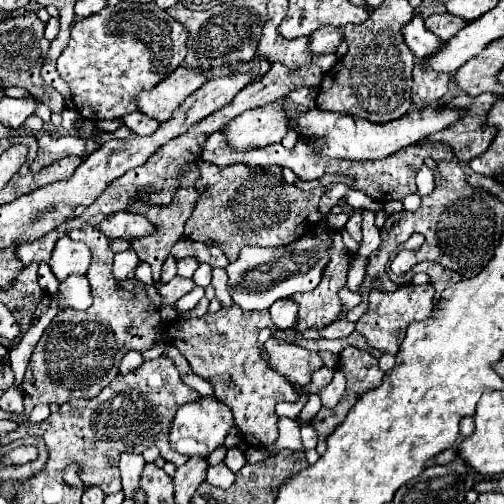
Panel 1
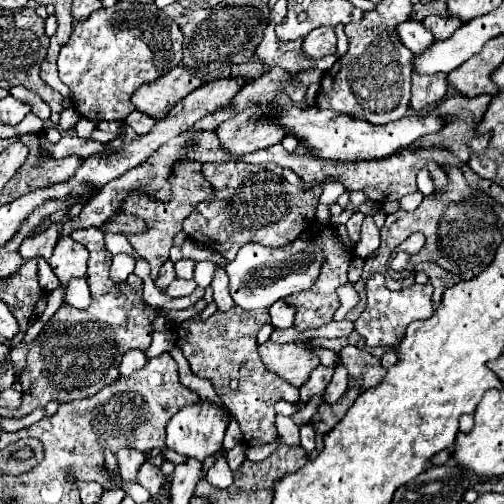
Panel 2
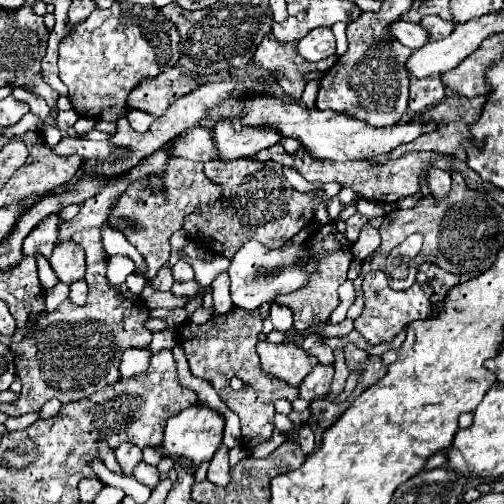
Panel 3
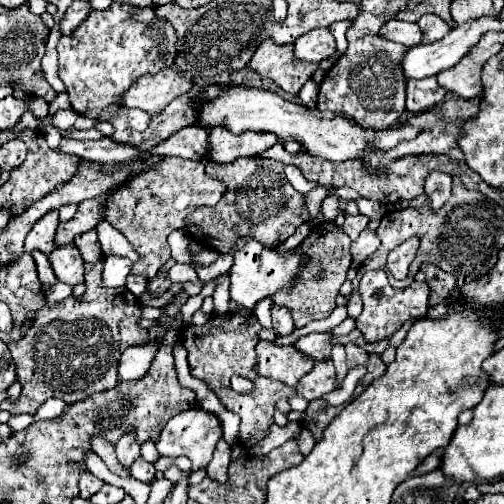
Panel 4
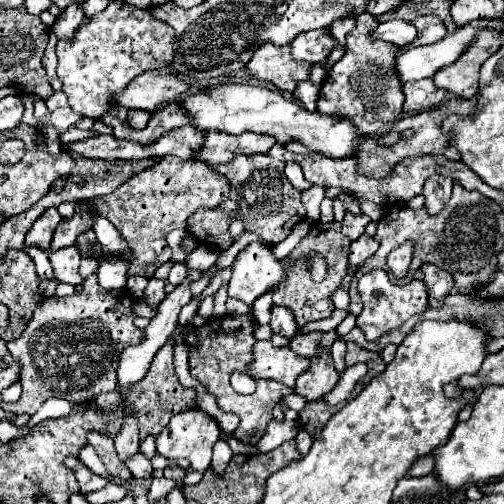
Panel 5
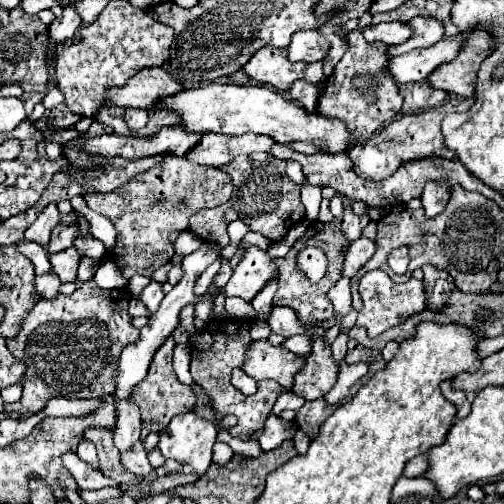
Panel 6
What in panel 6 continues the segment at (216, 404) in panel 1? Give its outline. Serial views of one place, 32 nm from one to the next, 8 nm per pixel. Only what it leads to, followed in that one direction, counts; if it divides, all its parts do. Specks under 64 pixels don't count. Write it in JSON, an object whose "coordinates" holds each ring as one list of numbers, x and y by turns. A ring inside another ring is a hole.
{"coordinates":[[190,410,174,416,160,432,158,450,164,458,174,458,180,464,194,468,194,472,202,476,212,464,212,446,216,436,216,424]]}

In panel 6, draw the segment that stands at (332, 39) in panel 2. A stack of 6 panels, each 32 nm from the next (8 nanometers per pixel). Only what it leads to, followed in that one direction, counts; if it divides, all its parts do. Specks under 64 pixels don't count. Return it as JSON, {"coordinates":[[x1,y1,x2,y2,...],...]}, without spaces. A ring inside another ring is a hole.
{"coordinates":[[304,30,296,32,290,40,288,58,292,62,318,62,330,50,330,42,318,30]]}

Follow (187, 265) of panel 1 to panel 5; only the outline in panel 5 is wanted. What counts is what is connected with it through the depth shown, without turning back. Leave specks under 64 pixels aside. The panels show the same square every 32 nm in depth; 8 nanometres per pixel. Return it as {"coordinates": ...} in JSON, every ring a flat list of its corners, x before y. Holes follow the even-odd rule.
{"coordinates":[[176,262,176,264,172,266,172,270,170,270,168,282,176,286,176,284,180,284,186,276,188,276,188,268,186,268,186,264,178,264,178,262]]}

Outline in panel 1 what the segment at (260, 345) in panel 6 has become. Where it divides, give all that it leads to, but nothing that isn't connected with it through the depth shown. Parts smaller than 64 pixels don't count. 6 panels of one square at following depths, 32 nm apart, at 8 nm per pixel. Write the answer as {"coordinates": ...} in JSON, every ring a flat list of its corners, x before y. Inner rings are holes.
{"coordinates":[[270,338,264,344,264,348,270,354,270,358,268,358,270,368,274,368,284,378,288,378,300,386,310,384,312,372,316,372,316,368,324,366,318,352,298,348,290,342,278,342,276,338]]}

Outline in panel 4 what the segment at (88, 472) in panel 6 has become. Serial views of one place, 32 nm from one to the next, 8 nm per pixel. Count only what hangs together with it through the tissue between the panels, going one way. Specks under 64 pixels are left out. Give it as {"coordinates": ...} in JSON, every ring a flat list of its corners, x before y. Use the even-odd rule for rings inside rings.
{"coordinates":[[84,472,82,478,80,478,80,496,82,496,84,500,90,500,90,496,94,496,102,486,104,486,102,480,98,480,94,474]]}

